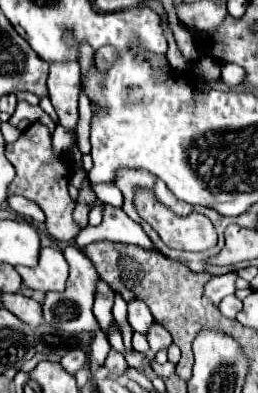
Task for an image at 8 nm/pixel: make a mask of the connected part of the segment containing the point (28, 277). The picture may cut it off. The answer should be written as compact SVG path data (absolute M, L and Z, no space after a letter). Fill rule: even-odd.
M42 248L38 266L34 268L18 266L16 270L28 288L40 292L50 292L50 290L62 292L68 280L68 262L62 250L56 248Z

